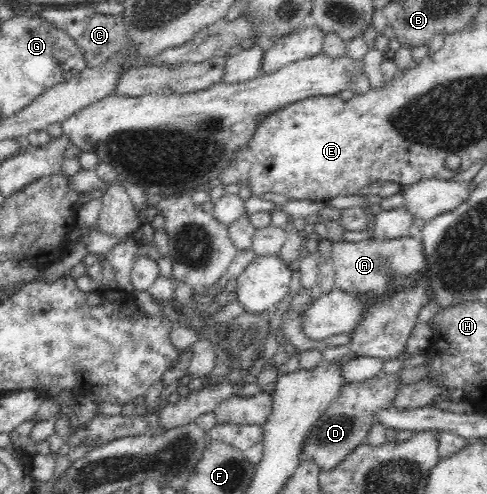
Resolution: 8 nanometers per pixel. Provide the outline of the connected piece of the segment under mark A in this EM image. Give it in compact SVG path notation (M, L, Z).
M407 236L358 242L343 240L332 245L329 259L334 264L336 288L366 296L370 304L374 304L350 334L350 353L344 360L353 356L373 356L386 362L400 356L416 325L419 309L429 302L427 283L418 287L425 270L421 239Z

